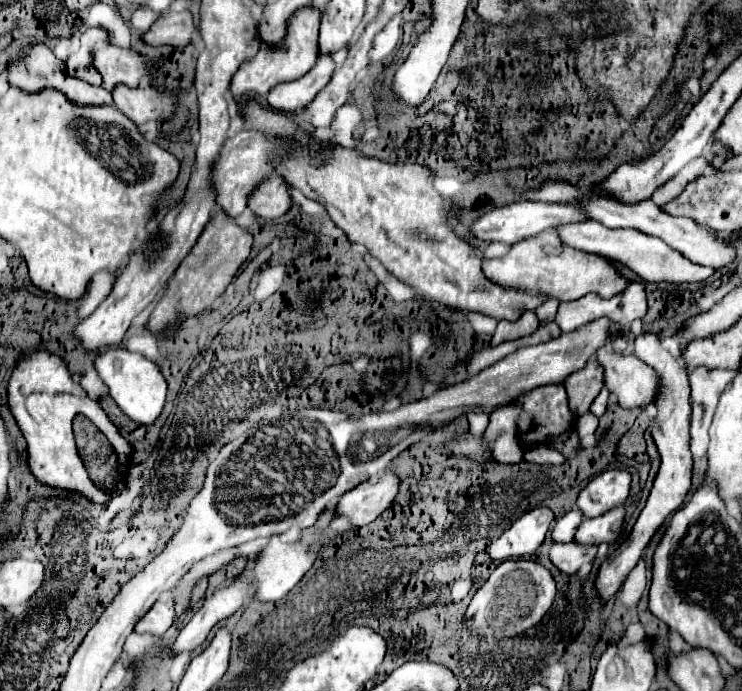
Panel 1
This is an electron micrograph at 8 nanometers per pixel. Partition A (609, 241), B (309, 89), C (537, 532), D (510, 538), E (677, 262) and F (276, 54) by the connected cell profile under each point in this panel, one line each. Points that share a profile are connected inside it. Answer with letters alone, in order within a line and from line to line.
A E
B
C D
F

